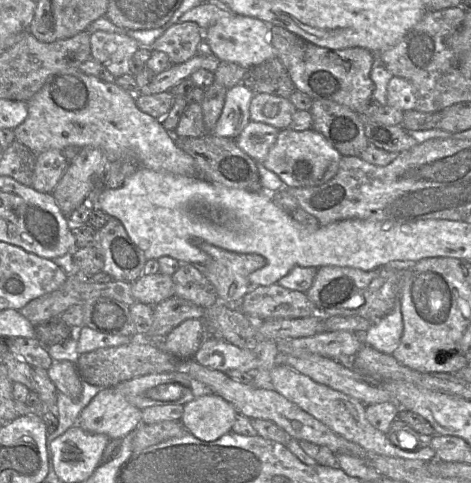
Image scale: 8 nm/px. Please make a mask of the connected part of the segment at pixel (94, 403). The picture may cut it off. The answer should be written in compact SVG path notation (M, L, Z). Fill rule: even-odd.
M106 387L81 411L77 425L91 433L106 434L110 439L123 439L142 423L141 418L142 411L139 408L129 403L114 387Z

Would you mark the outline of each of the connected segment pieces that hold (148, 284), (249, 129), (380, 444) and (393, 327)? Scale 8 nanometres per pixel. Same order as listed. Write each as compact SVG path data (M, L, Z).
M160 272L152 275L141 275L132 284L132 294L136 302L156 305L175 295L172 276Z
M251 120L235 141L242 151L256 162L262 163L276 142L279 132L272 125Z
M277 364L273 367L270 371L270 377L272 388L275 391L321 421L333 432L370 452L389 457L422 460L424 462L436 459L435 451L428 444L417 450L405 450L393 444L387 434L370 424L366 418L366 405L356 398L334 390L327 385L317 383L310 377L285 364Z
M400 297L396 298L391 312L380 320L372 322L373 324L362 333L364 344L391 355L398 347L403 333Z

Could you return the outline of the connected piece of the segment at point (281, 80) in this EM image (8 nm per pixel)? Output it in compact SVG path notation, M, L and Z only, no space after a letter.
M278 57L246 68L241 83L254 94L265 93L288 99L296 90L286 67Z

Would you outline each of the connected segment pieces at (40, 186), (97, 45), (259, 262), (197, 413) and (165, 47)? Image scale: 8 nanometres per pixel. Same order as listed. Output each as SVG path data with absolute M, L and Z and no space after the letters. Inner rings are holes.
M49 149L36 155L32 188L51 193L68 167L62 150Z
M95 31L89 36L91 57L115 78L129 73L129 62L139 43L123 34Z
M205 241L199 242L199 247L209 258L204 266L197 267L215 287L221 303L243 298L250 291L249 275L266 264L259 254L230 252Z
M213 393L186 403L181 422L196 438L212 442L232 431L237 414L230 402Z
M177 22L159 36L150 49L164 52L173 65L181 64L199 51L203 32L195 22Z

